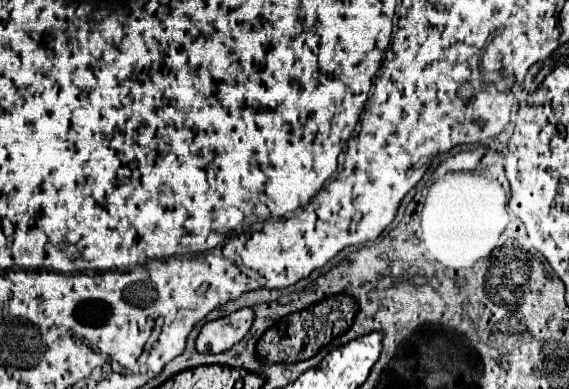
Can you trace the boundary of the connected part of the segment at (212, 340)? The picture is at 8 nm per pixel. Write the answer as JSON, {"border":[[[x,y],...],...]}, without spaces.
{"border":[[[240,309],[222,319],[208,321],[196,339],[198,353],[216,355],[216,353],[228,351],[232,345],[236,345],[238,341],[244,339],[252,321],[254,321],[252,309]]]}

